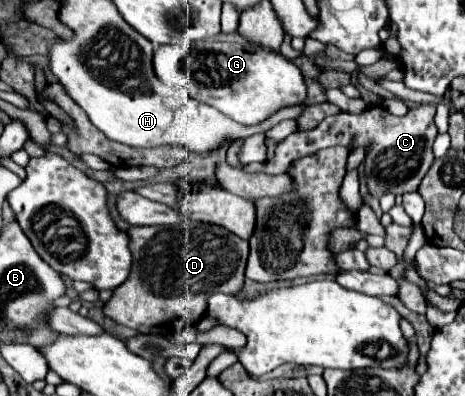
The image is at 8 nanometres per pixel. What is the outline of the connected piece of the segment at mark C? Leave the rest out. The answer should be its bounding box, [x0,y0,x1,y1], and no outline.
[247,104,437,196]

